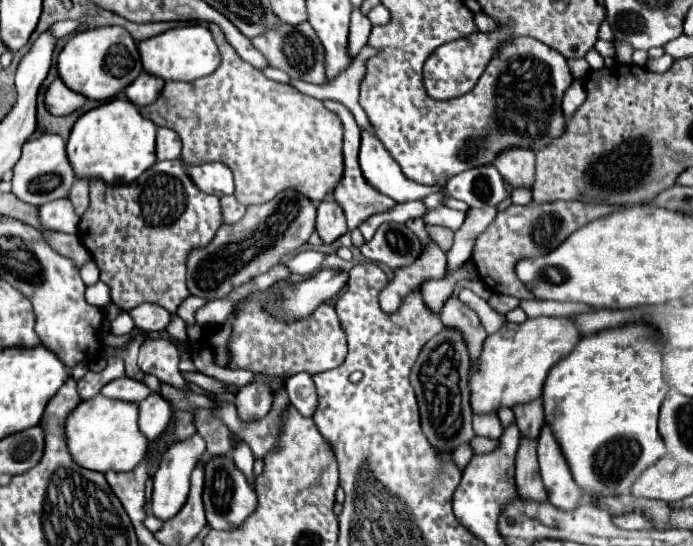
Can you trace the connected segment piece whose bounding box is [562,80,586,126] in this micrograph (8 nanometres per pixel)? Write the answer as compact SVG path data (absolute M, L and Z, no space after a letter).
M574 80L570 84L570 88L564 94L562 100L562 114L564 114L564 122L568 126L568 120L572 118L572 114L580 108L580 104L586 100L586 90L584 90L584 82L582 80Z

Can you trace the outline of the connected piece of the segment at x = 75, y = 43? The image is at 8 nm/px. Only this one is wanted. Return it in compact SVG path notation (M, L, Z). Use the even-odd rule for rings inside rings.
M104 26L74 34L58 54L58 76L62 82L90 100L110 100L142 72L140 54L126 28Z

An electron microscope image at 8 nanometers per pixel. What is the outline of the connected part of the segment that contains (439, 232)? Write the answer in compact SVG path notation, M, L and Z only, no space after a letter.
M426 226L428 234L438 242L438 246L442 250L450 250L452 248L452 240L454 240L454 232L450 228L444 228L444 226Z

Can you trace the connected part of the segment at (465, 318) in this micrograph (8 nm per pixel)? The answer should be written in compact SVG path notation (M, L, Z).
M450 296L444 302L440 316L442 316L444 326L458 326L458 330L466 334L466 342L470 346L470 356L472 356L472 366L474 366L474 360L478 358L482 350L482 342L486 340L486 330L480 324L478 314L472 308L468 308L458 296Z

